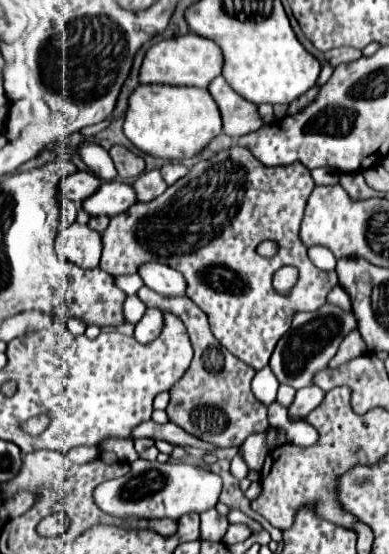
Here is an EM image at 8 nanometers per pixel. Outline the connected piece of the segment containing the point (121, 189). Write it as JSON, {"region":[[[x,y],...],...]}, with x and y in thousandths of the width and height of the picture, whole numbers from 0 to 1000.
{"region":[[[270,327],[249,348],[213,363],[213,377],[229,388],[306,388],[352,366],[352,352],[342,352],[342,338],[311,327]]]}

